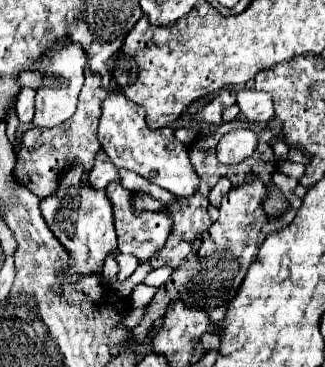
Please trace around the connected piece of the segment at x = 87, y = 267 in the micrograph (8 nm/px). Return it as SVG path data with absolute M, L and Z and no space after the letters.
M76 163L76 167L68 167L64 175L60 175L56 195L40 199L40 211L46 219L50 231L58 237L58 241L70 251L74 265L60 275L64 283L74 283L82 275L100 271L104 265L104 257L116 249L116 231L112 227L112 203L106 191L94 191L88 187L86 169Z

